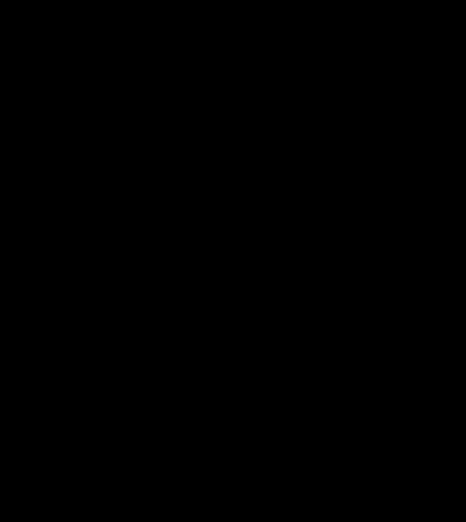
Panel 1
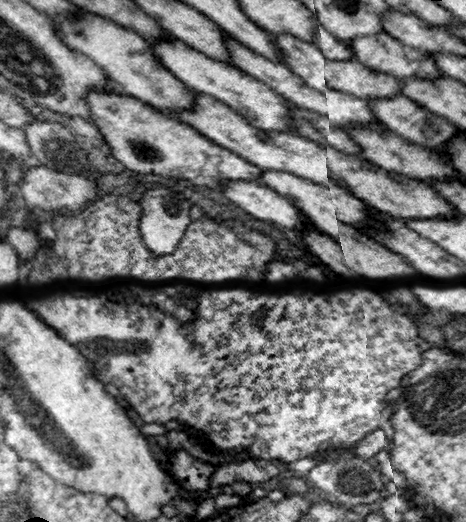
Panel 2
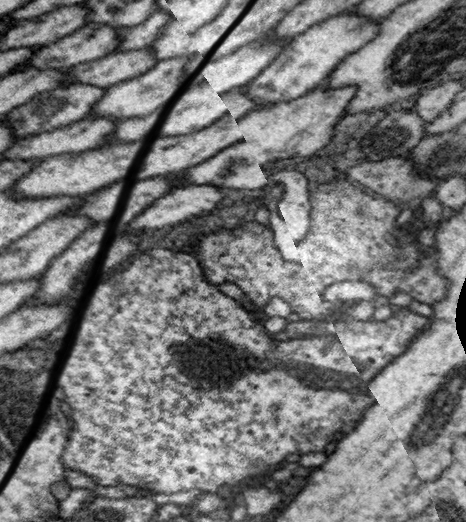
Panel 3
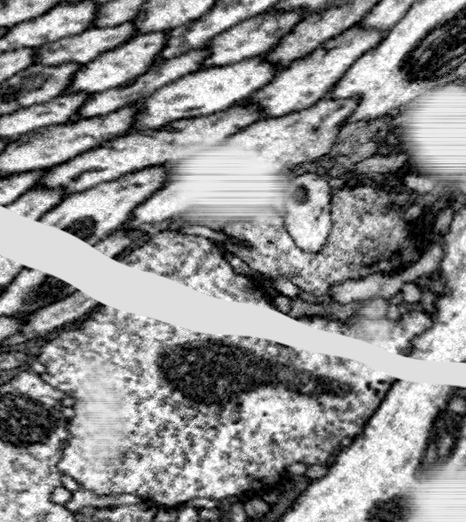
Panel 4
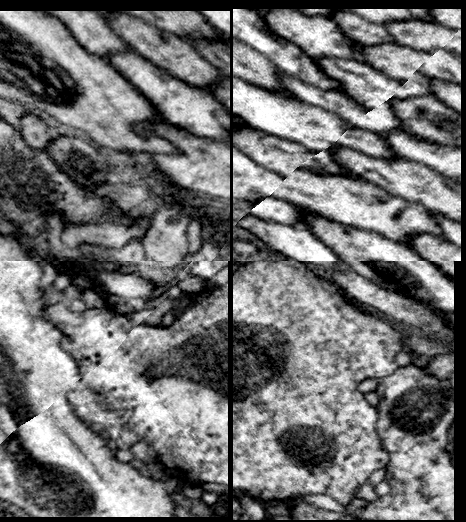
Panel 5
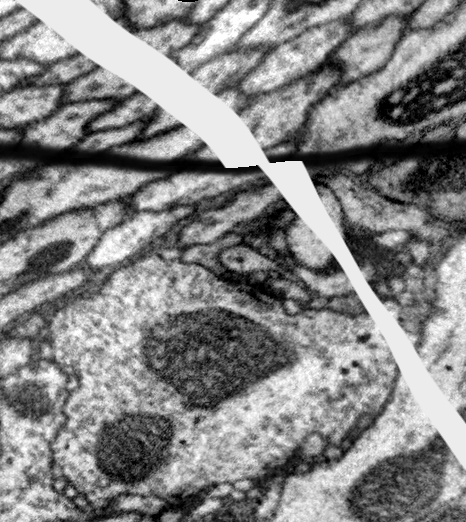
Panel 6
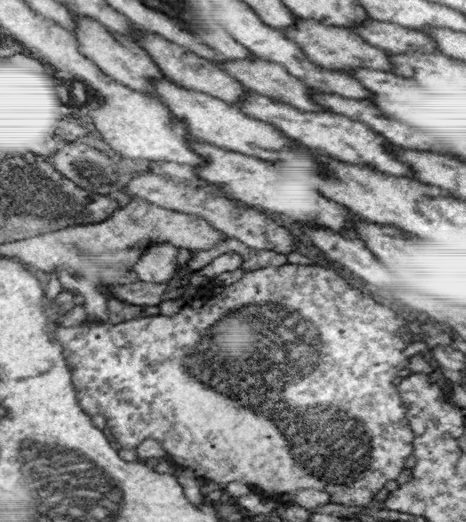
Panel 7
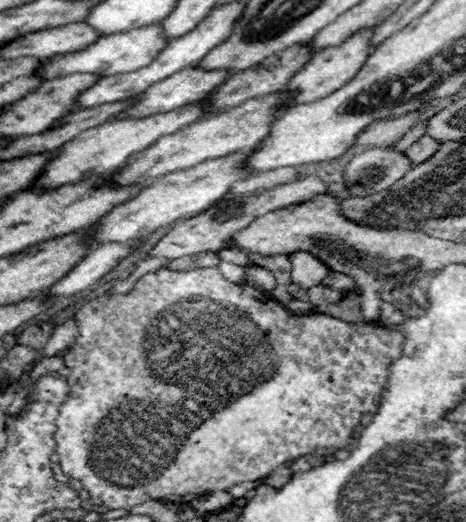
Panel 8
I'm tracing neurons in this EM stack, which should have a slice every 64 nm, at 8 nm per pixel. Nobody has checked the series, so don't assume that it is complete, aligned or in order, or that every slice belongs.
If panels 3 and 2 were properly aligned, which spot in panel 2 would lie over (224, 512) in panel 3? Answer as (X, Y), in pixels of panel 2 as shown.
(236, 483)

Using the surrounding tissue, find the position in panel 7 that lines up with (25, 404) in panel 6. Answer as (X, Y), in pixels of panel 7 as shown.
(441, 406)

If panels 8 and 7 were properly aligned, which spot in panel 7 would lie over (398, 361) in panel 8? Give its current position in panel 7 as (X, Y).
(67, 361)

